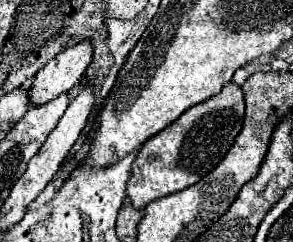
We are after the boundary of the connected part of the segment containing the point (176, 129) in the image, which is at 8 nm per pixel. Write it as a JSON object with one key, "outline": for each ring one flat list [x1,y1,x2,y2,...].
{"outline":[[227,82,215,98,209,98,203,102,203,106,195,106,195,110,187,110,179,122,173,122,167,126,167,130,151,136,137,152,133,176,127,184,127,196,131,198,131,204,137,210,143,210,149,202,189,188,209,174,223,160,241,132,243,114,243,90,235,82]]}

